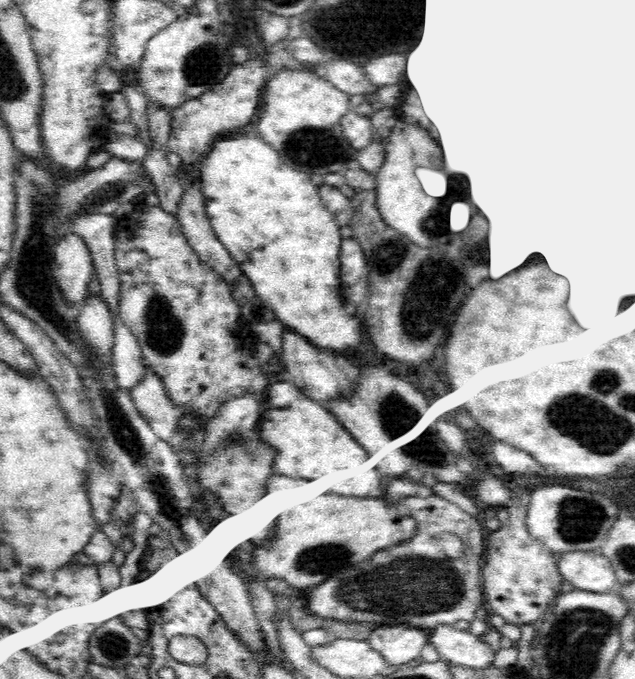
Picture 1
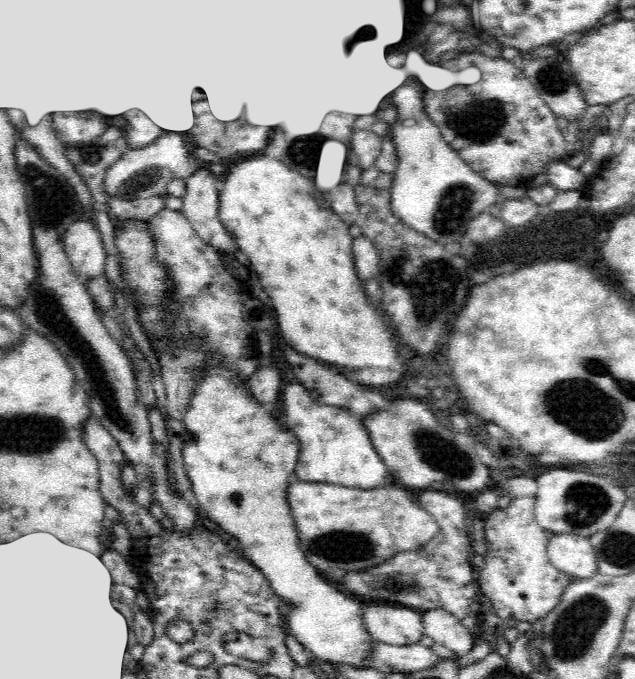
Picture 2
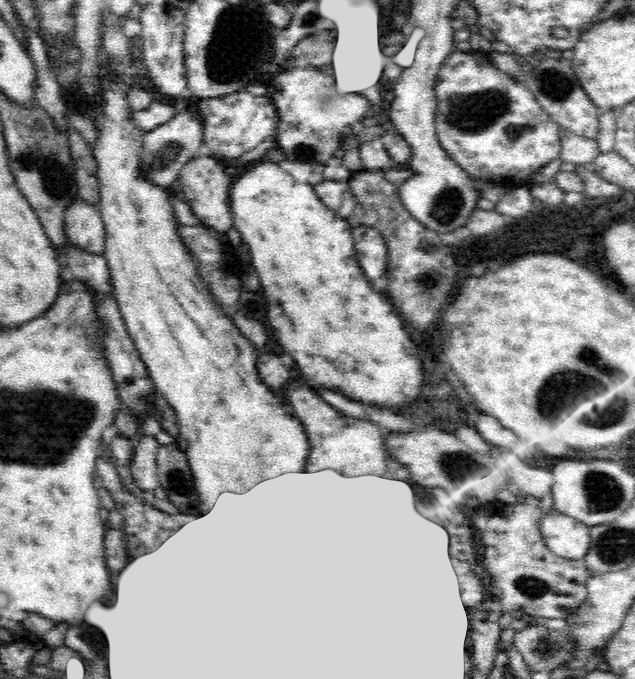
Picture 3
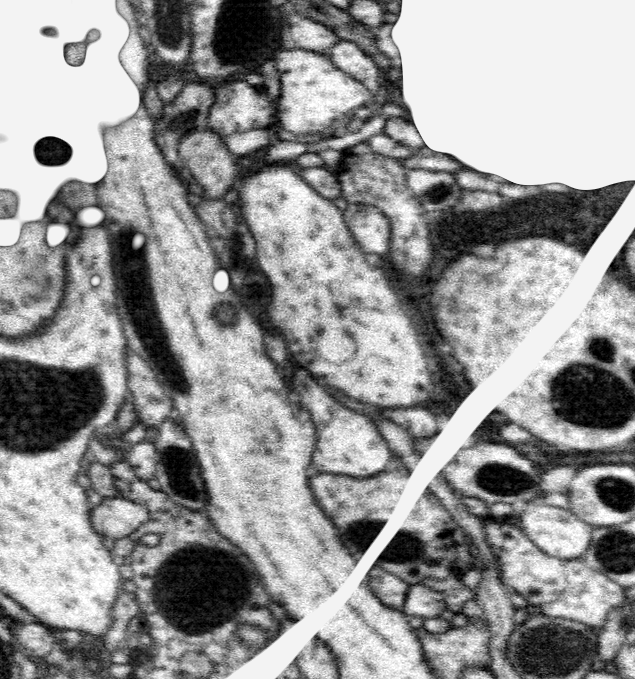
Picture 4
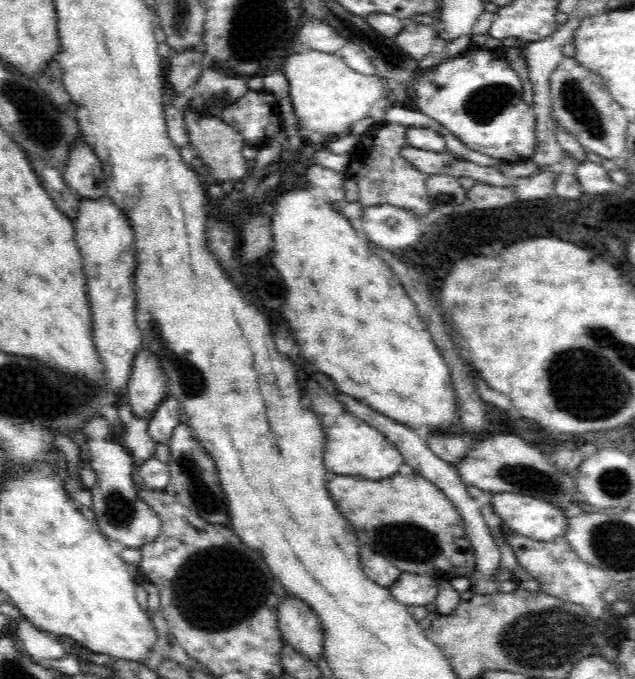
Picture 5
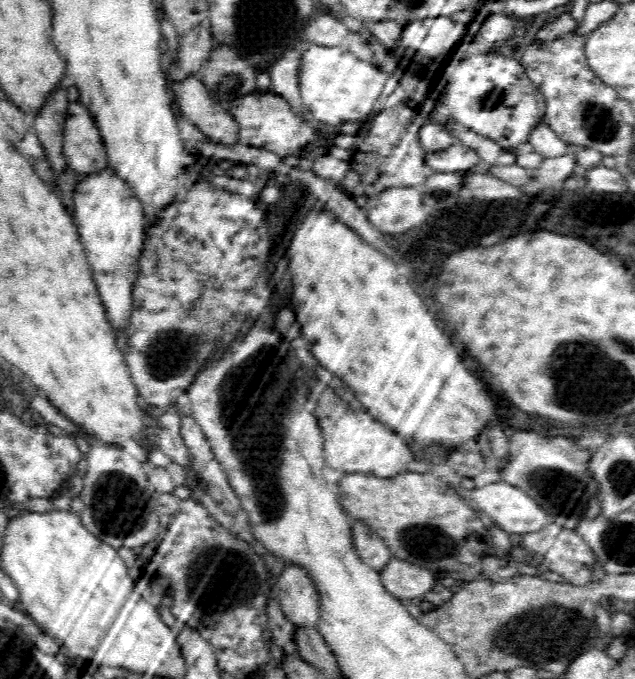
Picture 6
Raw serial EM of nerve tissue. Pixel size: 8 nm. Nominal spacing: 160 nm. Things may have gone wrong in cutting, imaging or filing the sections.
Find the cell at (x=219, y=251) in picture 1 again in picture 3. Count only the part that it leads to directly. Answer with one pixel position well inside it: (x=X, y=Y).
(x=207, y=189)

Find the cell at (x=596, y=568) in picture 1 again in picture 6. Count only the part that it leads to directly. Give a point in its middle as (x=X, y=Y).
(x=511, y=510)

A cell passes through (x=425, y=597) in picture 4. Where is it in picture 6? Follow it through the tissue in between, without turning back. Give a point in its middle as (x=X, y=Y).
(x=404, y=580)

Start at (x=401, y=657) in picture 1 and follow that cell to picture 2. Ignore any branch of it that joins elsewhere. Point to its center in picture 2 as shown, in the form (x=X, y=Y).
(x=389, y=624)

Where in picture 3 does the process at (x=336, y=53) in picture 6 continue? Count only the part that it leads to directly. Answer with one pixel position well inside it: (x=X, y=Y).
(x=313, y=110)

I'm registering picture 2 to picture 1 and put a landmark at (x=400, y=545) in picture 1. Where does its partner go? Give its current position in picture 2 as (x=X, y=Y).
(x=399, y=543)

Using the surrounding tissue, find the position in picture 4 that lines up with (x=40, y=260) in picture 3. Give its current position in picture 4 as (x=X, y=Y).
(x=36, y=251)

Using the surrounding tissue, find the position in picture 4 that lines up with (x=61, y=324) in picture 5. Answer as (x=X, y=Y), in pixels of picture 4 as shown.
(x=54, y=318)

